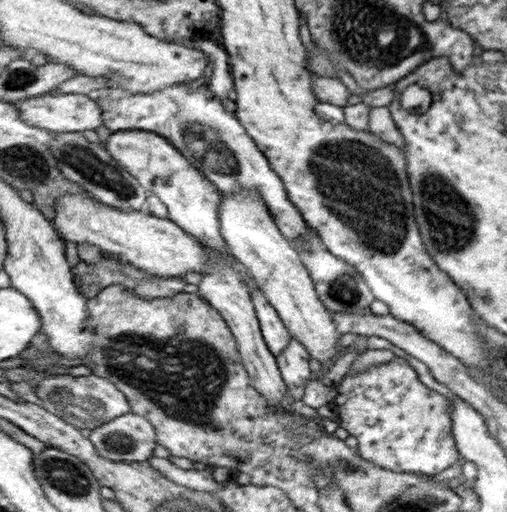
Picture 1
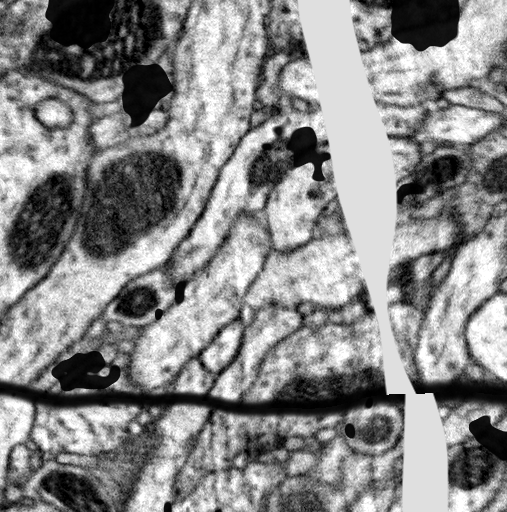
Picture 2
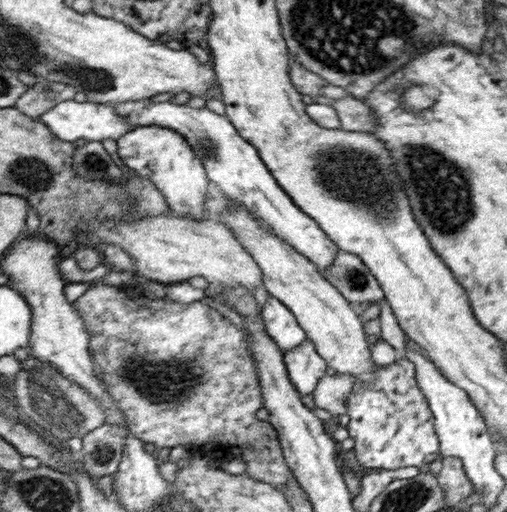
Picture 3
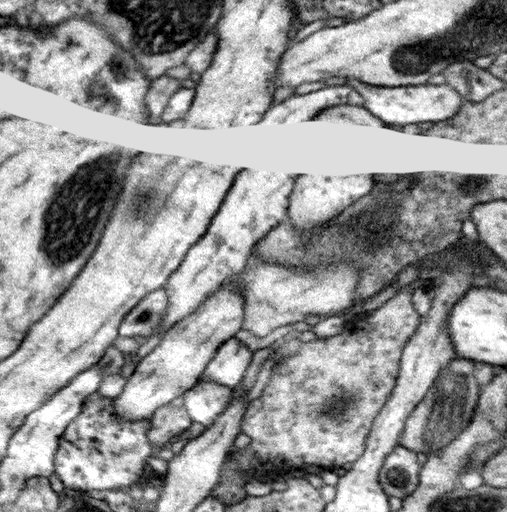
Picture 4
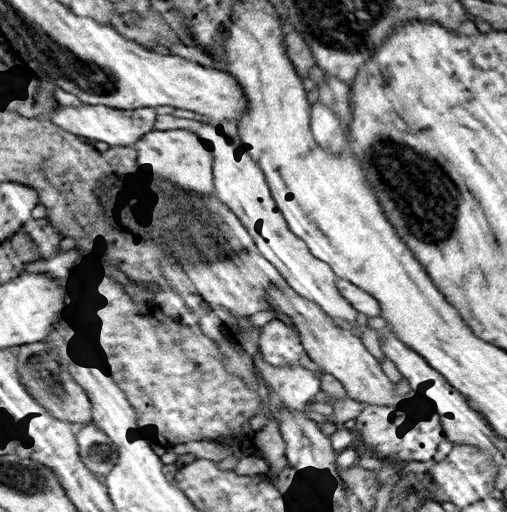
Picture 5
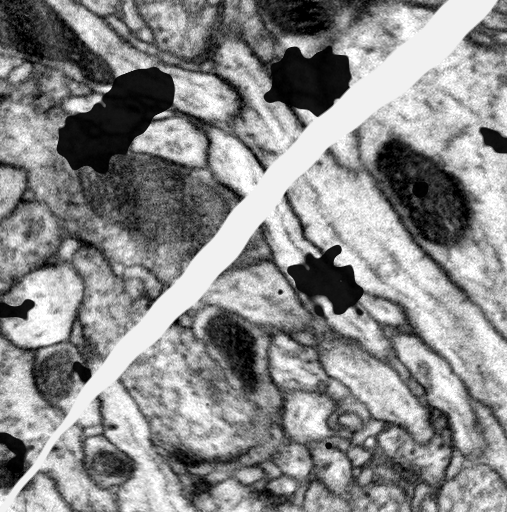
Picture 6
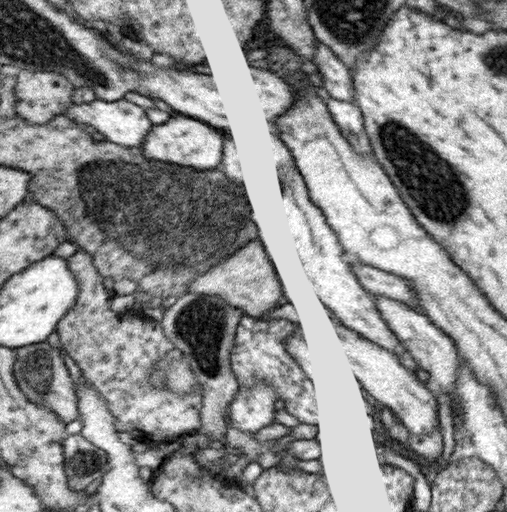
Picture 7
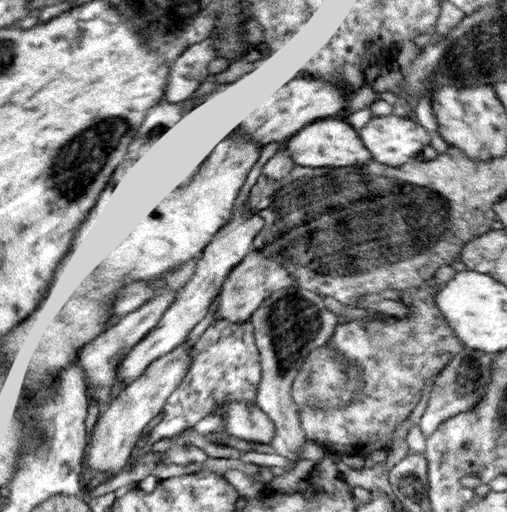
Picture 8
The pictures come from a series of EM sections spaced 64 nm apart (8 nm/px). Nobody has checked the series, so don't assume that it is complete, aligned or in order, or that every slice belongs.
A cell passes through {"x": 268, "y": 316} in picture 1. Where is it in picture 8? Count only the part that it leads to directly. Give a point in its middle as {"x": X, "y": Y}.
{"x": 223, "y": 364}

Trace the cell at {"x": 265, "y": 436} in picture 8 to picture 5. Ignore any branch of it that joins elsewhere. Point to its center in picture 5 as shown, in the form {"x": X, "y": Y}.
{"x": 289, "y": 387}

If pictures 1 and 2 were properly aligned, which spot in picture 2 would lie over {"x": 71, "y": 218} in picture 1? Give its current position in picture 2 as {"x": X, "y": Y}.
{"x": 453, "y": 223}

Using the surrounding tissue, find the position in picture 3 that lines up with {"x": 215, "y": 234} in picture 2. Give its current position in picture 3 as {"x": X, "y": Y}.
{"x": 271, "y": 208}

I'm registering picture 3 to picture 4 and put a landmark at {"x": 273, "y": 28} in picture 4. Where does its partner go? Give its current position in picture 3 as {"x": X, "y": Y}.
{"x": 228, "y": 50}

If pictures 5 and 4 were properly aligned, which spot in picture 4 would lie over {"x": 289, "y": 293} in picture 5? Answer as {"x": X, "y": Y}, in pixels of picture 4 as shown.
{"x": 213, "y": 311}

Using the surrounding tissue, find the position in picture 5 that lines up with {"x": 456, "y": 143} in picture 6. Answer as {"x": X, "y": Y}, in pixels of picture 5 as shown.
{"x": 438, "y": 129}

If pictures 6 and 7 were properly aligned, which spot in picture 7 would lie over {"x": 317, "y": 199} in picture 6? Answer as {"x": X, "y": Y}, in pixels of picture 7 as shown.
{"x": 324, "y": 161}

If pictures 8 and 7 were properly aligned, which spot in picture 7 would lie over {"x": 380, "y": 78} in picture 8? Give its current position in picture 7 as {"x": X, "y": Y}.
{"x": 125, "y": 69}

